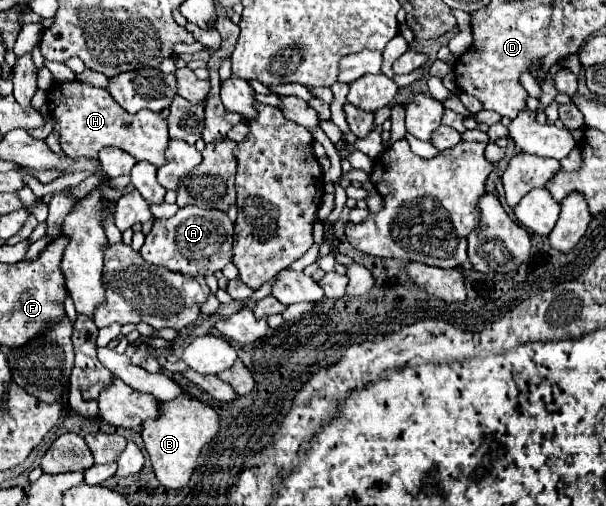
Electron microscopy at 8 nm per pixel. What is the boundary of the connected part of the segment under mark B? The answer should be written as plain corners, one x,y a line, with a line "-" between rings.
181,396
171,402
161,404
161,416
157,420
147,420
143,424
143,444
151,456
151,464
157,480
171,490
179,490
189,484
193,474
193,458
191,458
191,434
209,434
215,436
219,432
219,414
191,396

